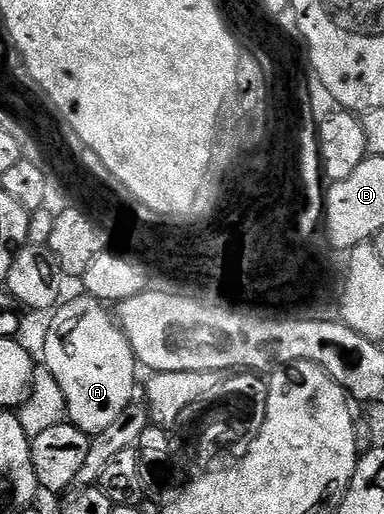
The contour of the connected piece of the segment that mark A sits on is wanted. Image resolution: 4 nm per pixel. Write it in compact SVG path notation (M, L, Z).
M81 296L75 301L68 302L66 306L63 304L53 314L55 317L50 321L46 342L42 345L42 357L46 360L45 372L52 374L56 383L60 383L60 391L64 391L69 424L75 425L88 435L93 435L104 431L104 427L112 424L120 416L120 411L124 411L124 407L128 407L135 400L134 388L138 385L140 366L134 354L134 348L128 343L125 333L118 326L111 310L109 313L106 310L109 308L95 297Z

